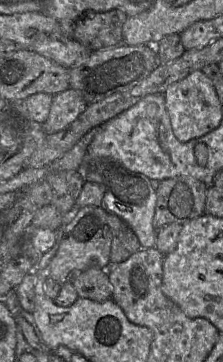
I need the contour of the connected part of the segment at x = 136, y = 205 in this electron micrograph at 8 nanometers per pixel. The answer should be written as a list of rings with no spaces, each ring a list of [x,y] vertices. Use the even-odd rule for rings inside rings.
[[[82,163],[81,172],[85,181],[104,185],[103,207],[127,223],[138,237],[141,247],[155,247],[157,232],[154,227],[156,189],[151,186],[150,179],[115,163],[96,163],[95,165],[88,163],[83,165]]]

